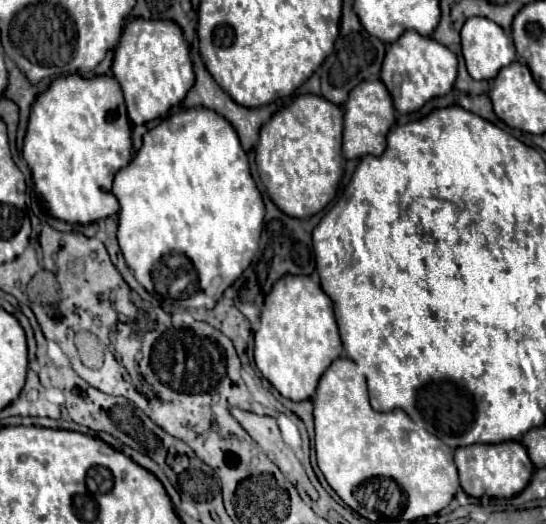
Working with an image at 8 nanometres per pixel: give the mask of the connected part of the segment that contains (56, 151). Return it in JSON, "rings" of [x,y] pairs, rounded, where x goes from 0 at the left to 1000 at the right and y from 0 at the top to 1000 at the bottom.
{"rings":[[[143,141],[106,149],[73,179],[59,202],[55,233],[40,279],[40,298],[59,324],[62,359],[88,405],[125,427],[168,427],[216,405],[216,382],[205,370],[209,332],[242,305],[242,233],[231,218],[227,183],[209,145],[150,149]]]}

